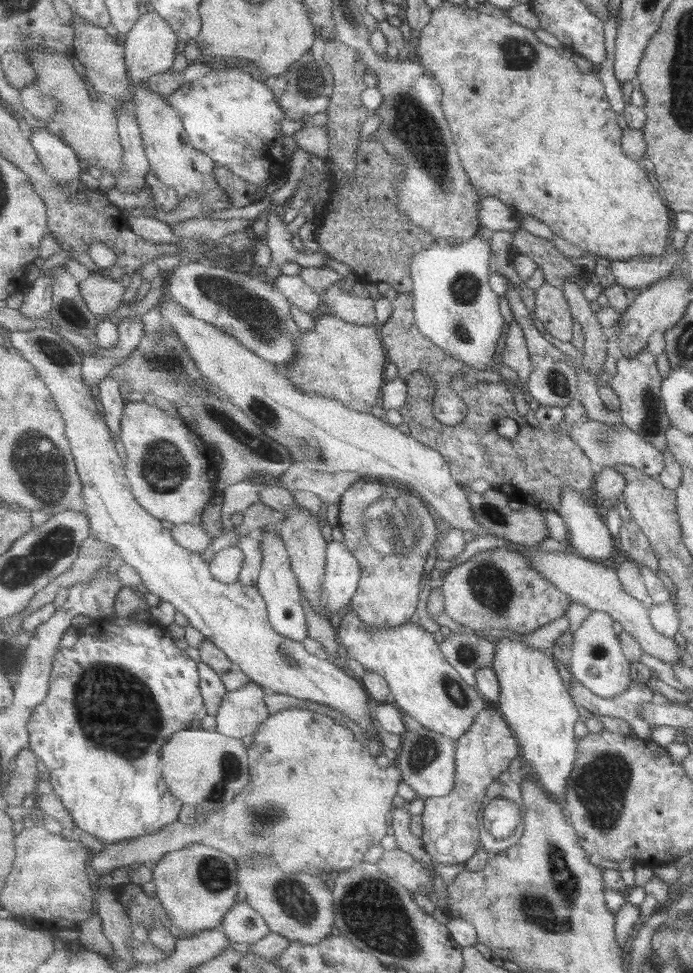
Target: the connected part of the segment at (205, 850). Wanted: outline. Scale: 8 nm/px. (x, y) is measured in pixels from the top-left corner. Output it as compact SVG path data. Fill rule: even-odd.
M198 843L165 855L155 868L154 878L157 894L172 922L192 936L223 927L242 890L239 874L240 864L234 856L212 845Z

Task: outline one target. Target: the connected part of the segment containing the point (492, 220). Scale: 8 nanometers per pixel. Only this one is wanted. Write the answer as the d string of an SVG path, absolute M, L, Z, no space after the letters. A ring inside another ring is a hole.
M494 196L481 200L481 221L488 227L491 234L496 231L515 233L521 228L517 214L500 198Z

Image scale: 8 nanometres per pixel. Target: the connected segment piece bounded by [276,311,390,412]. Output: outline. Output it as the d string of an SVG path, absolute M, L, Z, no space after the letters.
M331 311L318 314L316 321L316 328L304 329L304 338L298 342L299 358L288 366L276 364L278 370L292 372L292 381L298 382L306 392L332 396L349 407L371 412L378 400L382 400L382 386L386 382L384 366L390 362L380 340L381 326L348 322Z

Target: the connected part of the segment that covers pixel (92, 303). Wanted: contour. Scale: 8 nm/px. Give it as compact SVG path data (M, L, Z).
M93 273L81 282L81 289L90 310L101 319L124 306L127 280L118 280L102 273Z

